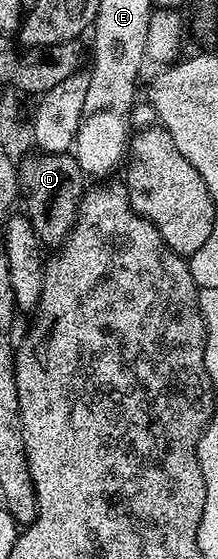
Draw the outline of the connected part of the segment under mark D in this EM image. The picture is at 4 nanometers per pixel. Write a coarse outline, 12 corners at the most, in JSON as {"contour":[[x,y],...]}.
{"contour":[[74,153],[18,163],[27,219],[44,247],[67,241],[85,193]]}

